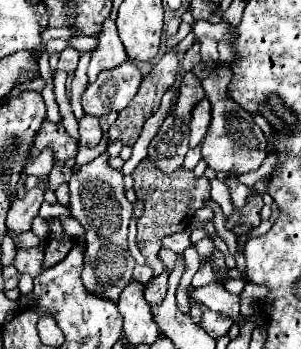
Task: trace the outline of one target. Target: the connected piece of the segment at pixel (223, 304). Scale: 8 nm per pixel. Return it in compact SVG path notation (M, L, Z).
M206 284L202 288L190 288L190 296L194 296L196 300L200 300L206 308L226 314L234 320L234 324L242 326L244 322L248 322L248 318L242 318L240 314L240 304L238 304L238 296L232 296L224 286L218 284Z

